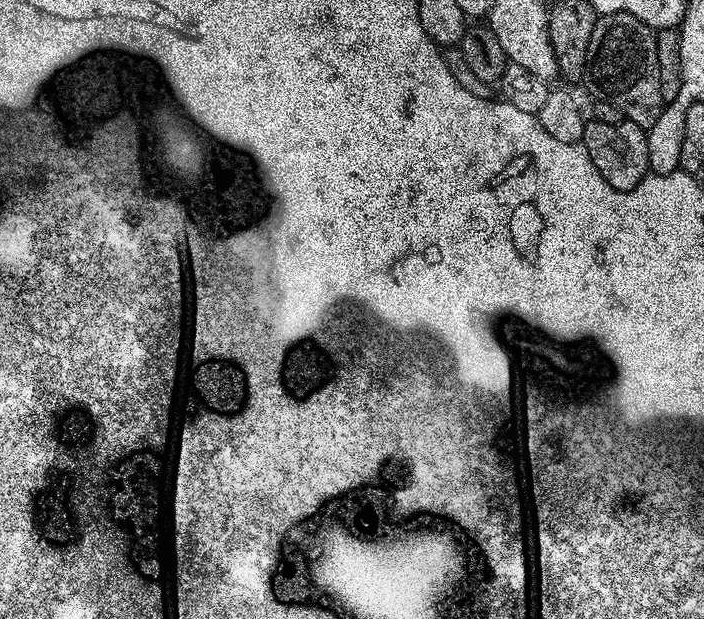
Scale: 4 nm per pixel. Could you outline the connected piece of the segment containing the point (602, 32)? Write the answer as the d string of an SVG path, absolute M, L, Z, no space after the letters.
M615 12L609 16L600 16L594 26L594 34L590 34L582 77L583 83L588 83L590 95L605 100L614 111L624 115L621 117L627 123L637 124L645 130L651 130L654 122L658 122L666 103L666 97L660 93L660 56L656 53L656 40L652 36L655 36L653 29L646 27L642 21L630 14Z

